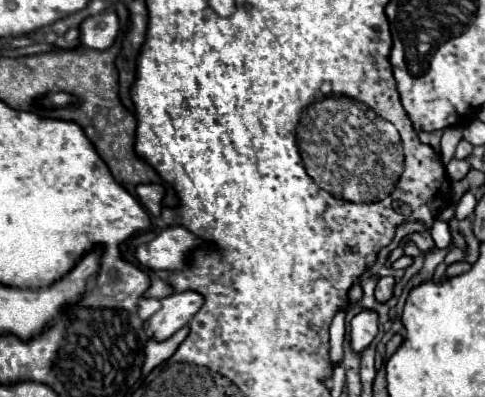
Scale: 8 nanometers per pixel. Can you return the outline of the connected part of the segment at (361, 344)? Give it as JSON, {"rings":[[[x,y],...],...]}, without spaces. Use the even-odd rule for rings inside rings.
{"rings":[[[361,311],[351,321],[351,349],[361,355],[377,335],[377,313]]]}

